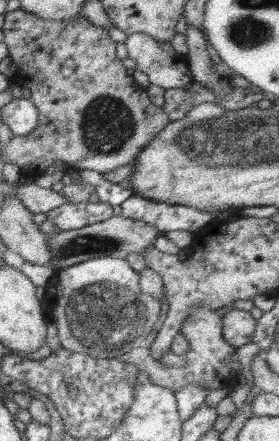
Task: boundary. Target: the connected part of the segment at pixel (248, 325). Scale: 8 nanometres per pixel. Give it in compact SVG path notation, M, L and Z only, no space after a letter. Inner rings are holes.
M230 309L222 317L222 336L232 347L242 347L253 342L253 334L257 320L250 311Z

